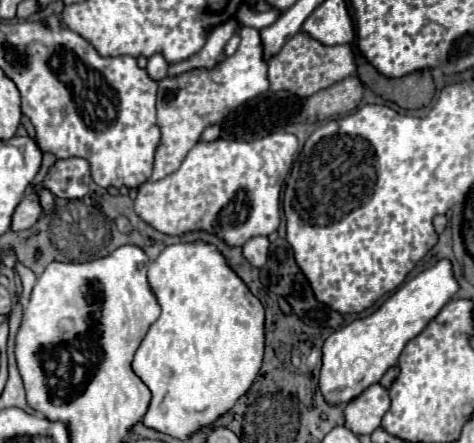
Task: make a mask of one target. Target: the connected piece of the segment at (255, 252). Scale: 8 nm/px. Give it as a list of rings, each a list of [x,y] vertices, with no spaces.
[[[255,236],[243,246],[243,254],[253,266],[263,266],[267,262],[267,250],[269,250],[267,236]]]

